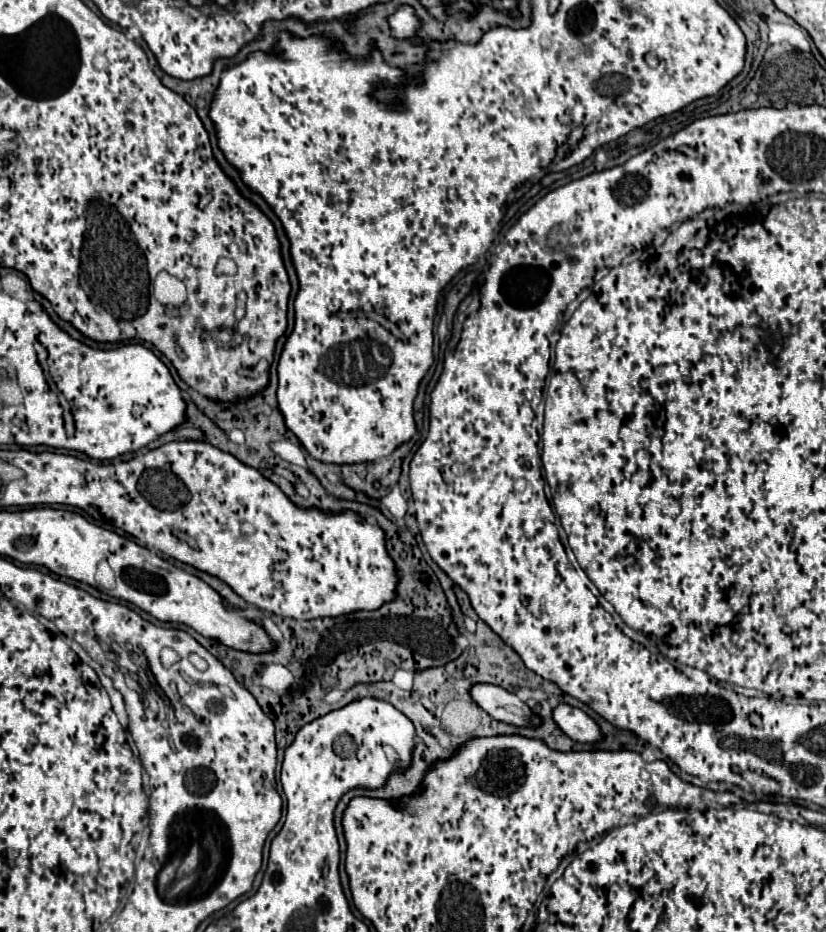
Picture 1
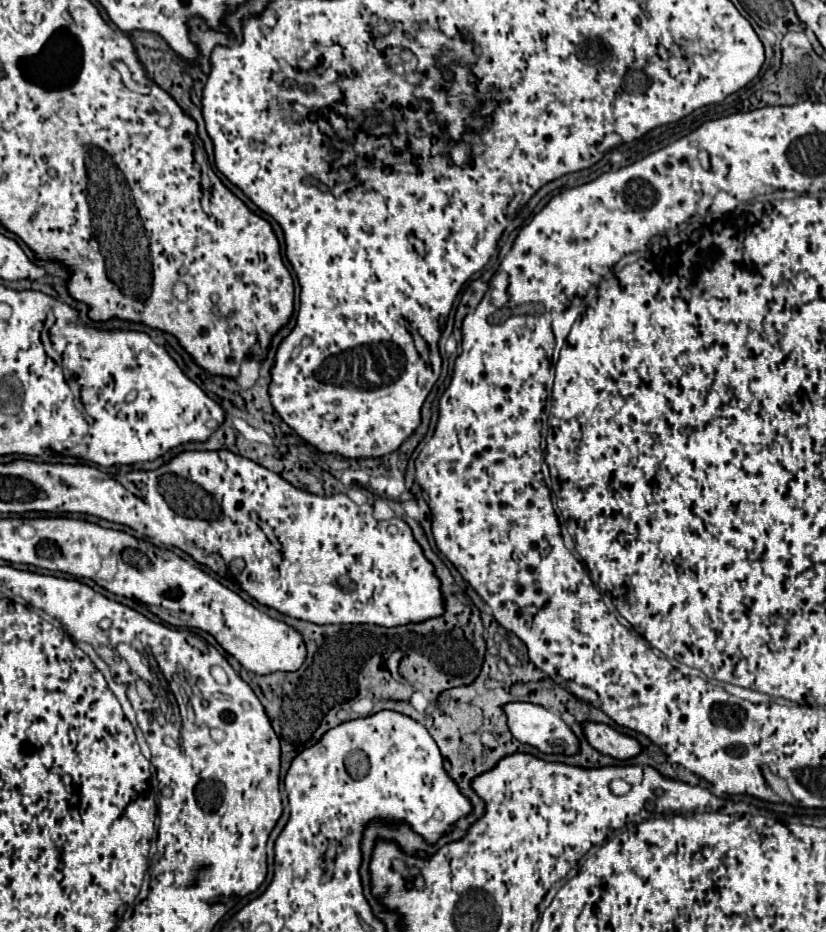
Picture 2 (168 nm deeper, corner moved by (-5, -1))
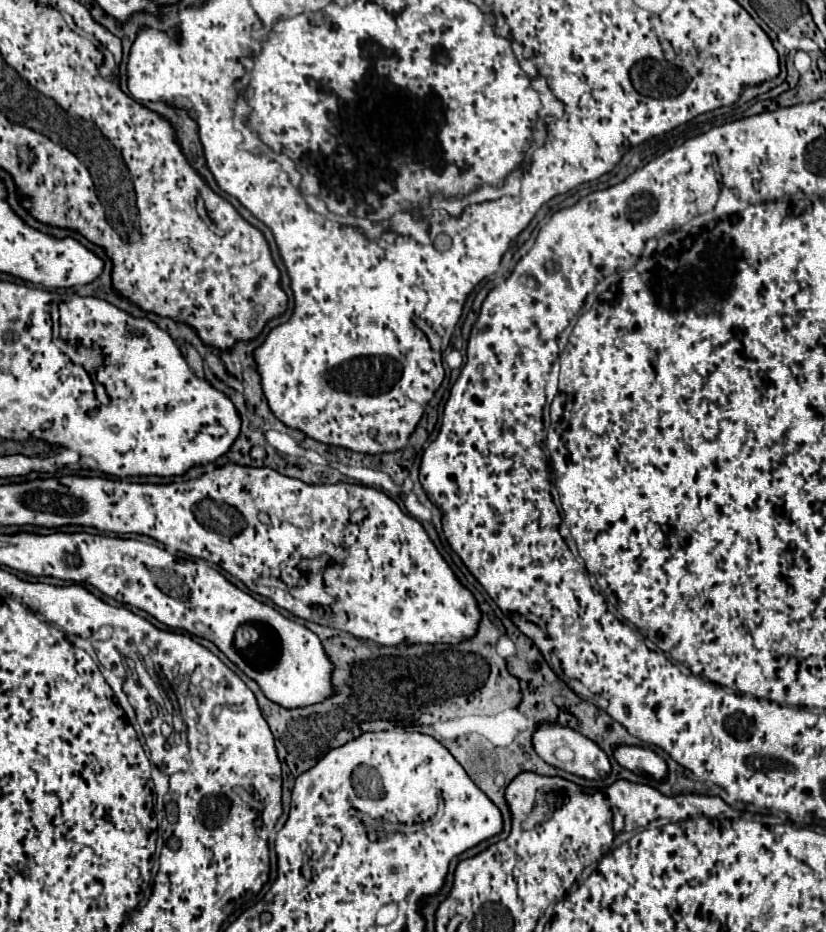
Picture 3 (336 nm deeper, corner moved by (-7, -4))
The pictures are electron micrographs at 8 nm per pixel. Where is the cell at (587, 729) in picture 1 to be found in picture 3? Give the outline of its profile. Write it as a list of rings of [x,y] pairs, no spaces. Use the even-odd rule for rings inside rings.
[[[616,745],[614,759],[624,767],[634,771],[636,775],[650,775],[658,781],[666,777],[666,763],[648,747],[634,747],[634,745]]]

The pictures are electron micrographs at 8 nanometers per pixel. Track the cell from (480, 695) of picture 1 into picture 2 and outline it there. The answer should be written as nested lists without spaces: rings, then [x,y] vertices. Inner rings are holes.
[[[512,702],[512,704],[506,704],[504,710],[506,710],[506,716],[508,716],[510,732],[514,734],[516,740],[520,740],[524,744],[530,744],[544,754],[574,756],[574,754],[580,752],[580,740],[570,730],[570,726],[560,718],[560,714],[554,714],[552,710],[530,704],[530,702]]]

